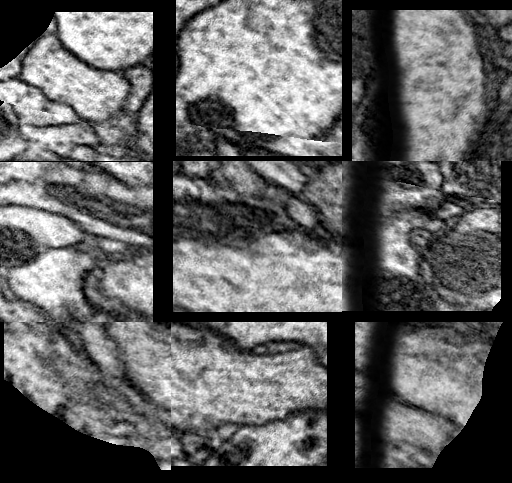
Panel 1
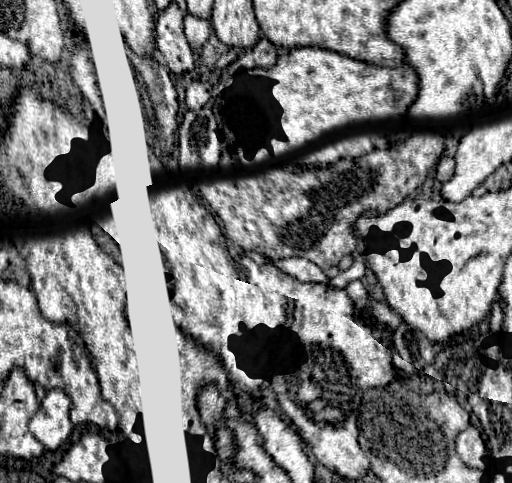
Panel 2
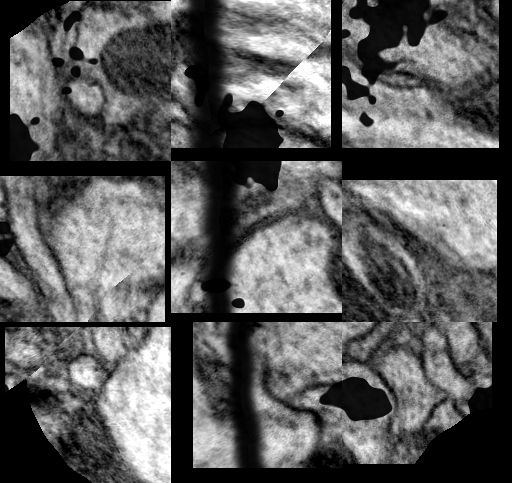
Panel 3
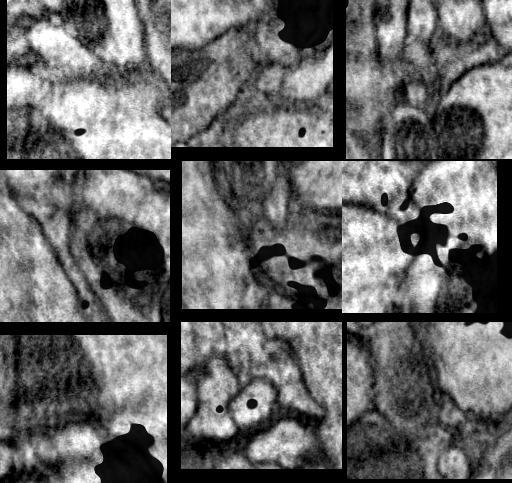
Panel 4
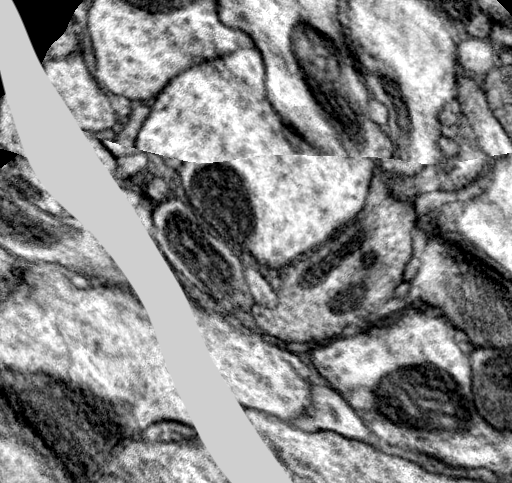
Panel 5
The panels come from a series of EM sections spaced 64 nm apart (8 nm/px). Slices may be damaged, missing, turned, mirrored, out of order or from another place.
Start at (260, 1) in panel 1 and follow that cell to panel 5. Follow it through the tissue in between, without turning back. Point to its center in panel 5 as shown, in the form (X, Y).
(270, 164)

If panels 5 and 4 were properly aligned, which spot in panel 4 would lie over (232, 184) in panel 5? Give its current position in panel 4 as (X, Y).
(473, 133)

